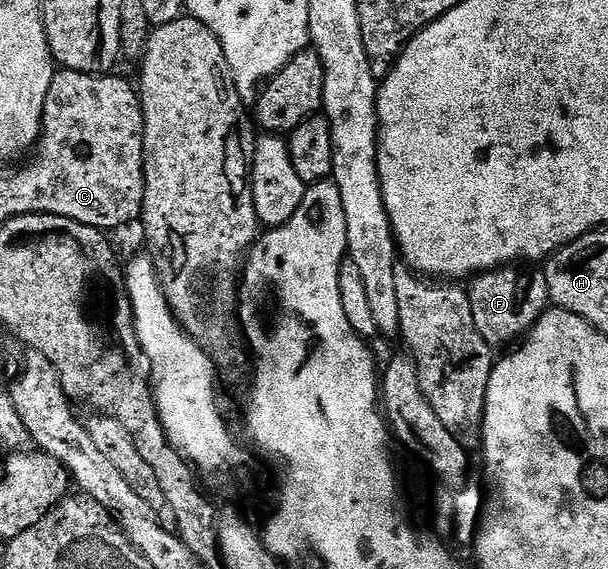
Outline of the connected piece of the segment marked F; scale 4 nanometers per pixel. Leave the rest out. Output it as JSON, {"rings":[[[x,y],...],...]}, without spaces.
{"rings":[[[514,270],[484,272],[475,275],[468,284],[476,330],[480,330],[480,338],[484,338],[491,346],[525,337],[552,304],[545,271],[538,270],[527,280],[518,280],[517,274],[510,271]]]}

